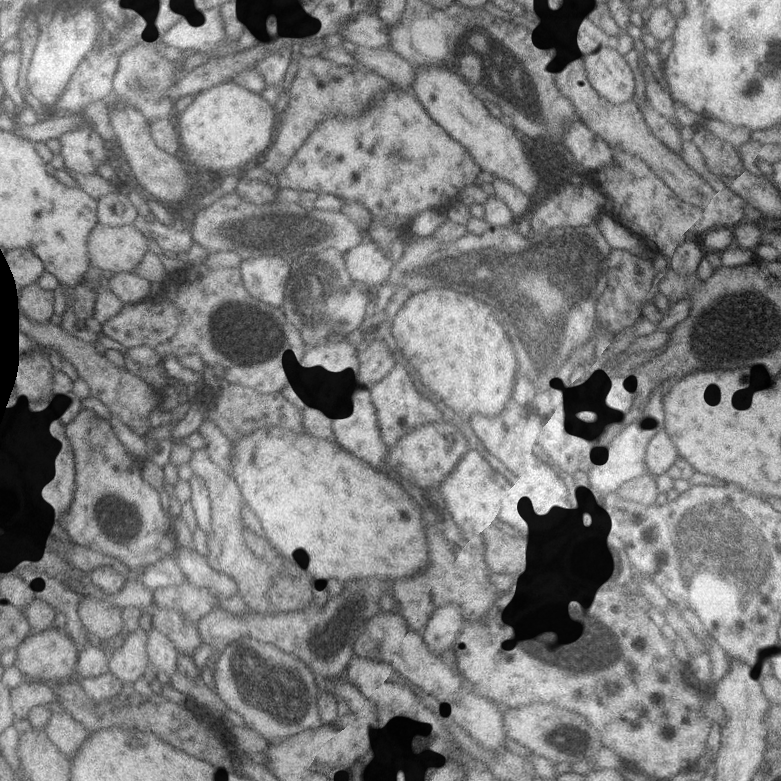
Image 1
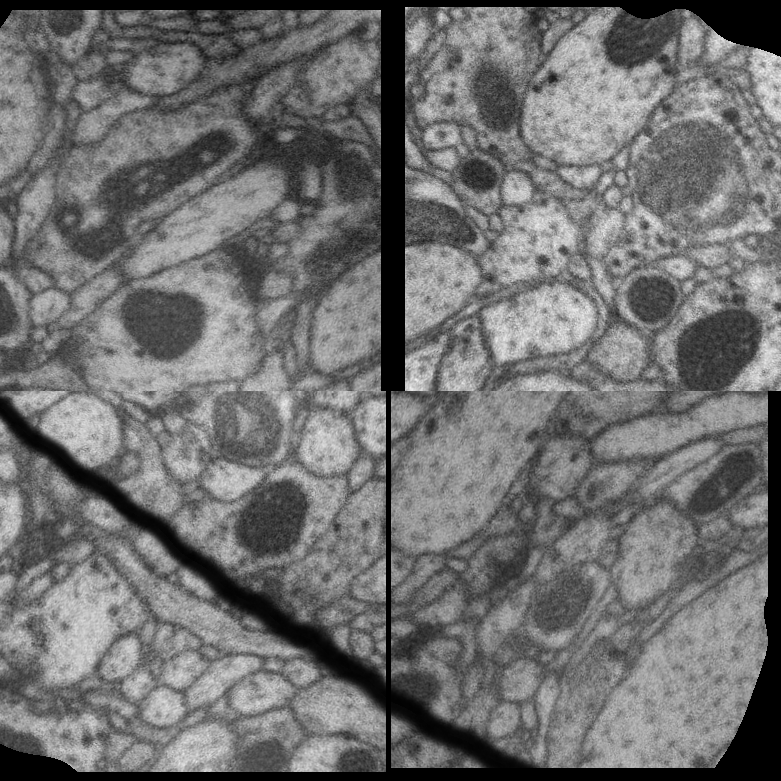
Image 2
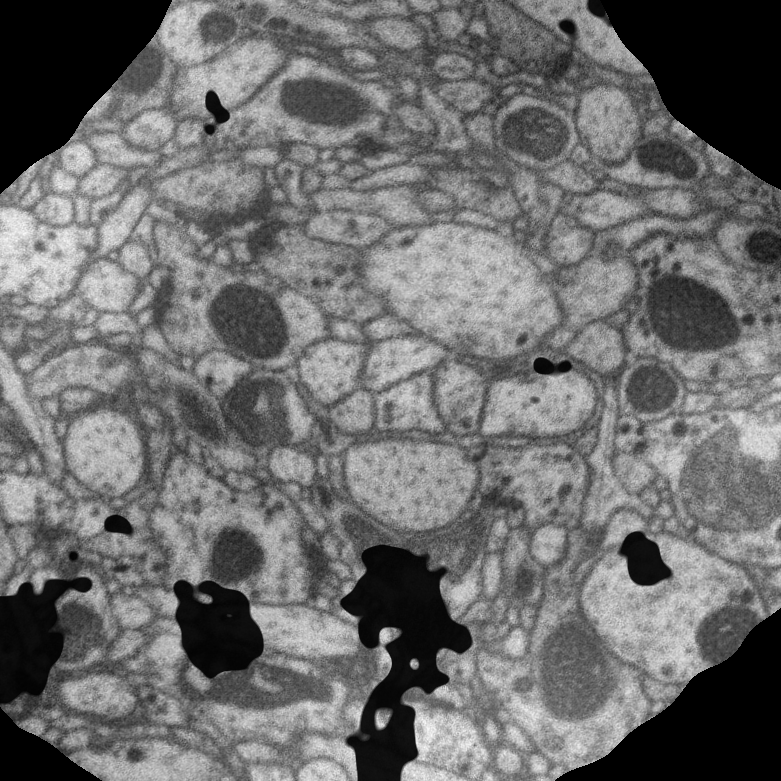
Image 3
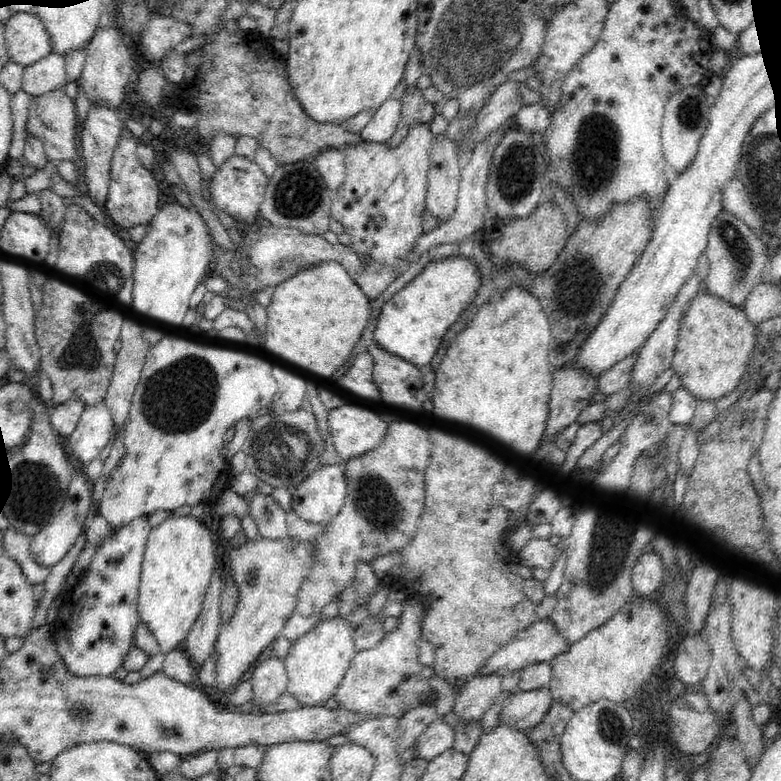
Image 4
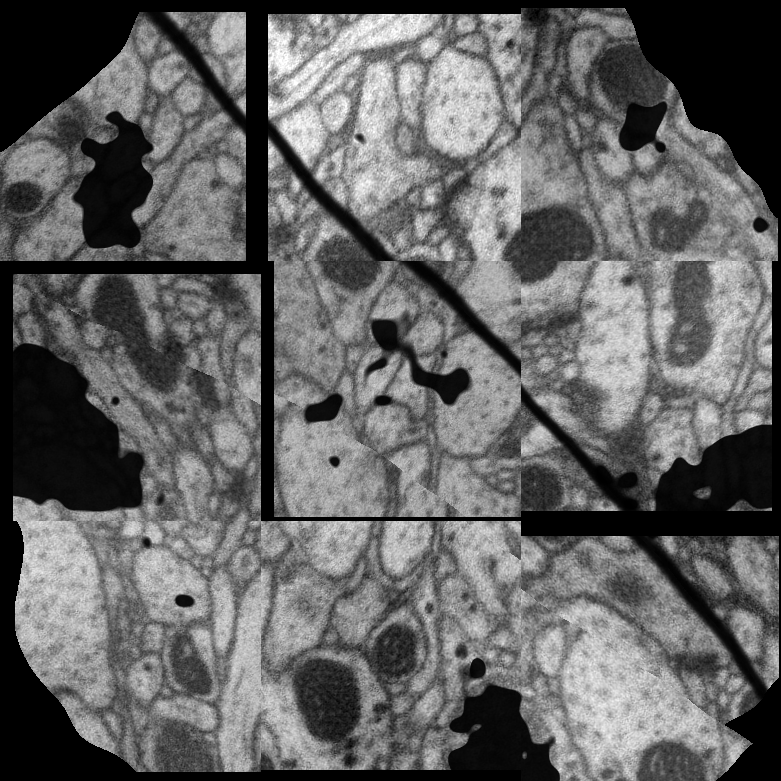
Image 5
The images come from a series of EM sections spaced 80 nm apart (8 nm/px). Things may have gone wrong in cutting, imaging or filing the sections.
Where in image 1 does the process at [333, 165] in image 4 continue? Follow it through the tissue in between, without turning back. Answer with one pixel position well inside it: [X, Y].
[616, 396]

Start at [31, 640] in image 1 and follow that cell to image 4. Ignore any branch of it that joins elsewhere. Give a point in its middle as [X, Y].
[752, 609]

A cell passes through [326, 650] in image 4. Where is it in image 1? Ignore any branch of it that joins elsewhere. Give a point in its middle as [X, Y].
[118, 250]

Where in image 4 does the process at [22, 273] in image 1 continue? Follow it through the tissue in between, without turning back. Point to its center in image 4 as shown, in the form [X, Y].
[352, 769]

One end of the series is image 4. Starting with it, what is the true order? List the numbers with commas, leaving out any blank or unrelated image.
4, 5, 2, 3, 1

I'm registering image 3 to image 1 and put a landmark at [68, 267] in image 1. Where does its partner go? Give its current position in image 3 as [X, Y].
[86, 236]

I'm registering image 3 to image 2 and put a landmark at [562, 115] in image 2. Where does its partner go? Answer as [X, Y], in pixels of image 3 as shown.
[636, 606]

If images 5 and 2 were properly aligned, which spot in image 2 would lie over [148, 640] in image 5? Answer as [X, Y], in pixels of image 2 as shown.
[725, 526]

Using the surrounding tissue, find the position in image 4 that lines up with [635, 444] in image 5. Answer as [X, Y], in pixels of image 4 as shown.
[164, 204]

